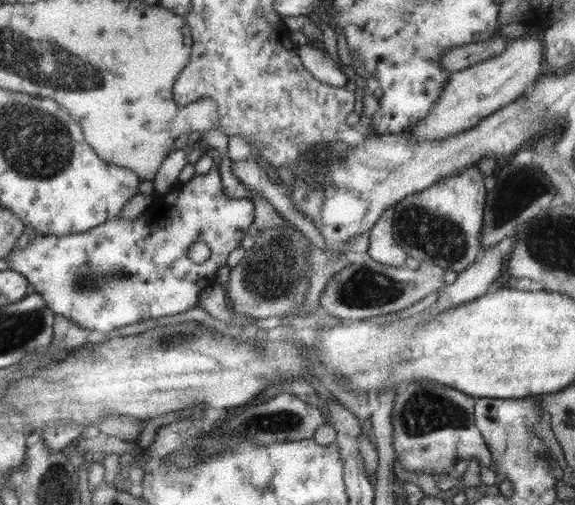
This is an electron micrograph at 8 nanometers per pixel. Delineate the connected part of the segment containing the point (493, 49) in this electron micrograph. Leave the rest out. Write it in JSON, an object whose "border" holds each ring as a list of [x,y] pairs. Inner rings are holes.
{"border":[[[493,35],[483,42],[453,47],[445,55],[439,57],[439,66],[448,73],[459,72],[483,60],[497,56],[505,49],[508,42],[509,40],[503,36]]]}

